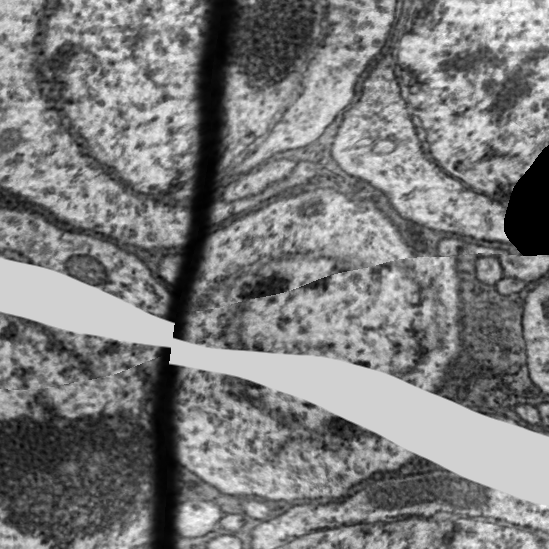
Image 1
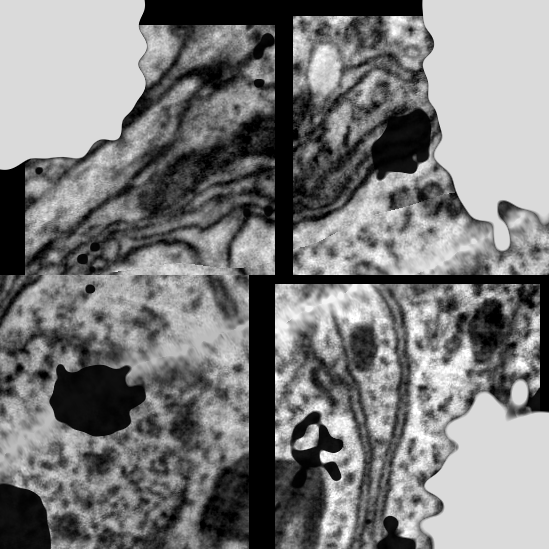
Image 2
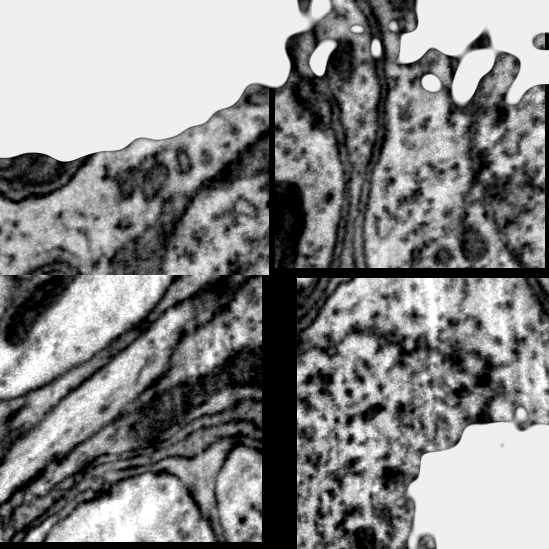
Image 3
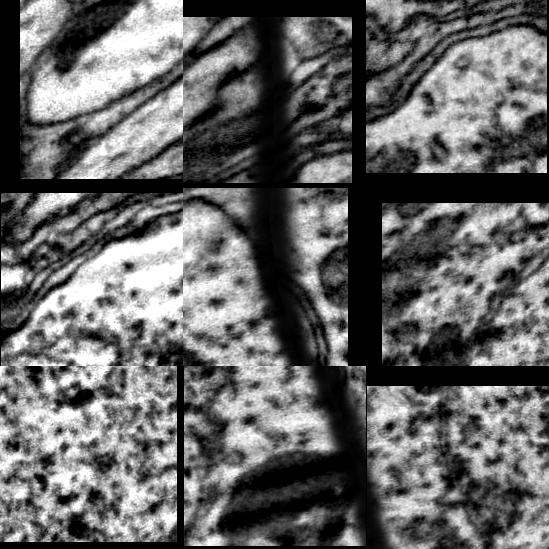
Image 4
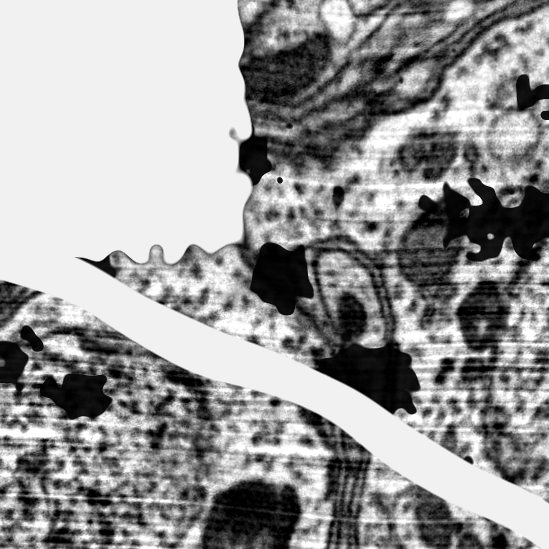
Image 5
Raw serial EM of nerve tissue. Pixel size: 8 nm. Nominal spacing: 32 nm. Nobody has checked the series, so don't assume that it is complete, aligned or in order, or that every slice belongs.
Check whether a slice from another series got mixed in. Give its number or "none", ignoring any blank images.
1

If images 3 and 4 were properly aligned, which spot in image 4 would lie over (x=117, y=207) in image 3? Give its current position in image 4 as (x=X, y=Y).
(x=324, y=215)

